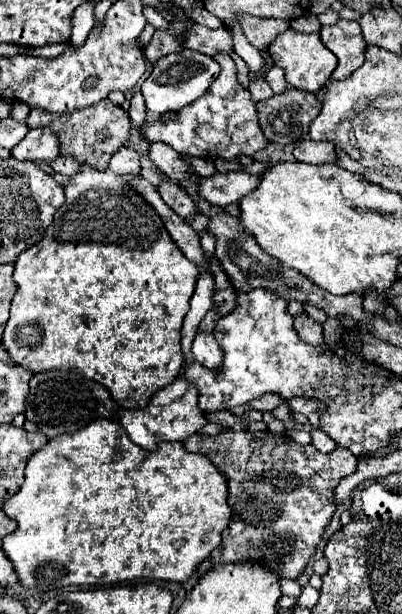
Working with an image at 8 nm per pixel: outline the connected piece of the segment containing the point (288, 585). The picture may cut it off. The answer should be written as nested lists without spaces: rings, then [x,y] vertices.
[[[281,579],[279,585],[281,585],[281,593],[283,593],[283,595],[291,595],[291,597],[299,597],[299,595],[301,595],[301,587],[299,587],[297,581]]]

